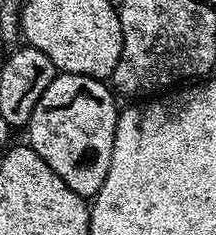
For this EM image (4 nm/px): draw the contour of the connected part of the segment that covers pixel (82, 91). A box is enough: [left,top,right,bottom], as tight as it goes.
[25,73,121,199]

